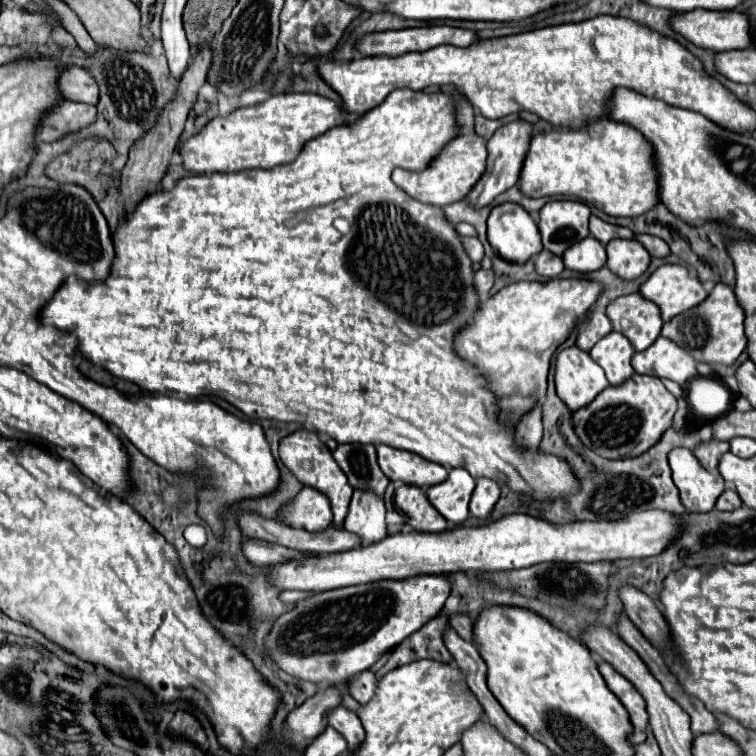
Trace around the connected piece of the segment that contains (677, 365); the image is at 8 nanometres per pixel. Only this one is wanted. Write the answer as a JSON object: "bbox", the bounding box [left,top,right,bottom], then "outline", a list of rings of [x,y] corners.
{"bbox":[632,337,696,387],"outline":[[[658,337],[648,349],[636,353],[632,357],[632,367],[636,373],[654,375],[660,379],[672,379],[686,387],[686,383],[696,377],[696,361],[684,353],[674,341],[666,337]]]}

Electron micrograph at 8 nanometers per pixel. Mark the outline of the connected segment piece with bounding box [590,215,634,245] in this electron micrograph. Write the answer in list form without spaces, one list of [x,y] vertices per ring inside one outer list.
[[[596,215],[590,217],[590,235],[596,237],[600,243],[608,243],[612,239],[632,239],[634,233],[628,227],[618,227],[618,225],[610,225],[602,219],[598,219]]]

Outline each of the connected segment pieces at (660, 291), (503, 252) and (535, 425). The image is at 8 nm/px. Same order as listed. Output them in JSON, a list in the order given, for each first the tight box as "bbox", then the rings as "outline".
[{"bbox":[640,265,708,321],"outline":[[[660,265],[648,281],[642,283],[640,293],[660,307],[662,321],[670,321],[708,297],[698,277],[684,265]]]},{"bbox":[488,203,542,263],"outline":[[[518,203],[492,207],[488,217],[488,241],[500,257],[516,263],[528,261],[542,249],[534,219]]]},{"bbox":[516,407,542,449],"outline":[[[532,407],[516,425],[516,441],[524,449],[538,449],[542,439],[542,407]]]}]

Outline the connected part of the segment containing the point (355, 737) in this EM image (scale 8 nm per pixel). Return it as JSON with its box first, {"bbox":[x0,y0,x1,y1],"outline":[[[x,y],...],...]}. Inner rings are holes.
{"bbox":[328,707,366,751],"outline":[[[338,707],[328,715],[328,723],[332,727],[336,727],[336,731],[340,731],[346,737],[350,751],[356,751],[362,745],[366,733],[364,733],[364,727],[356,713],[352,713],[344,707]]]}

